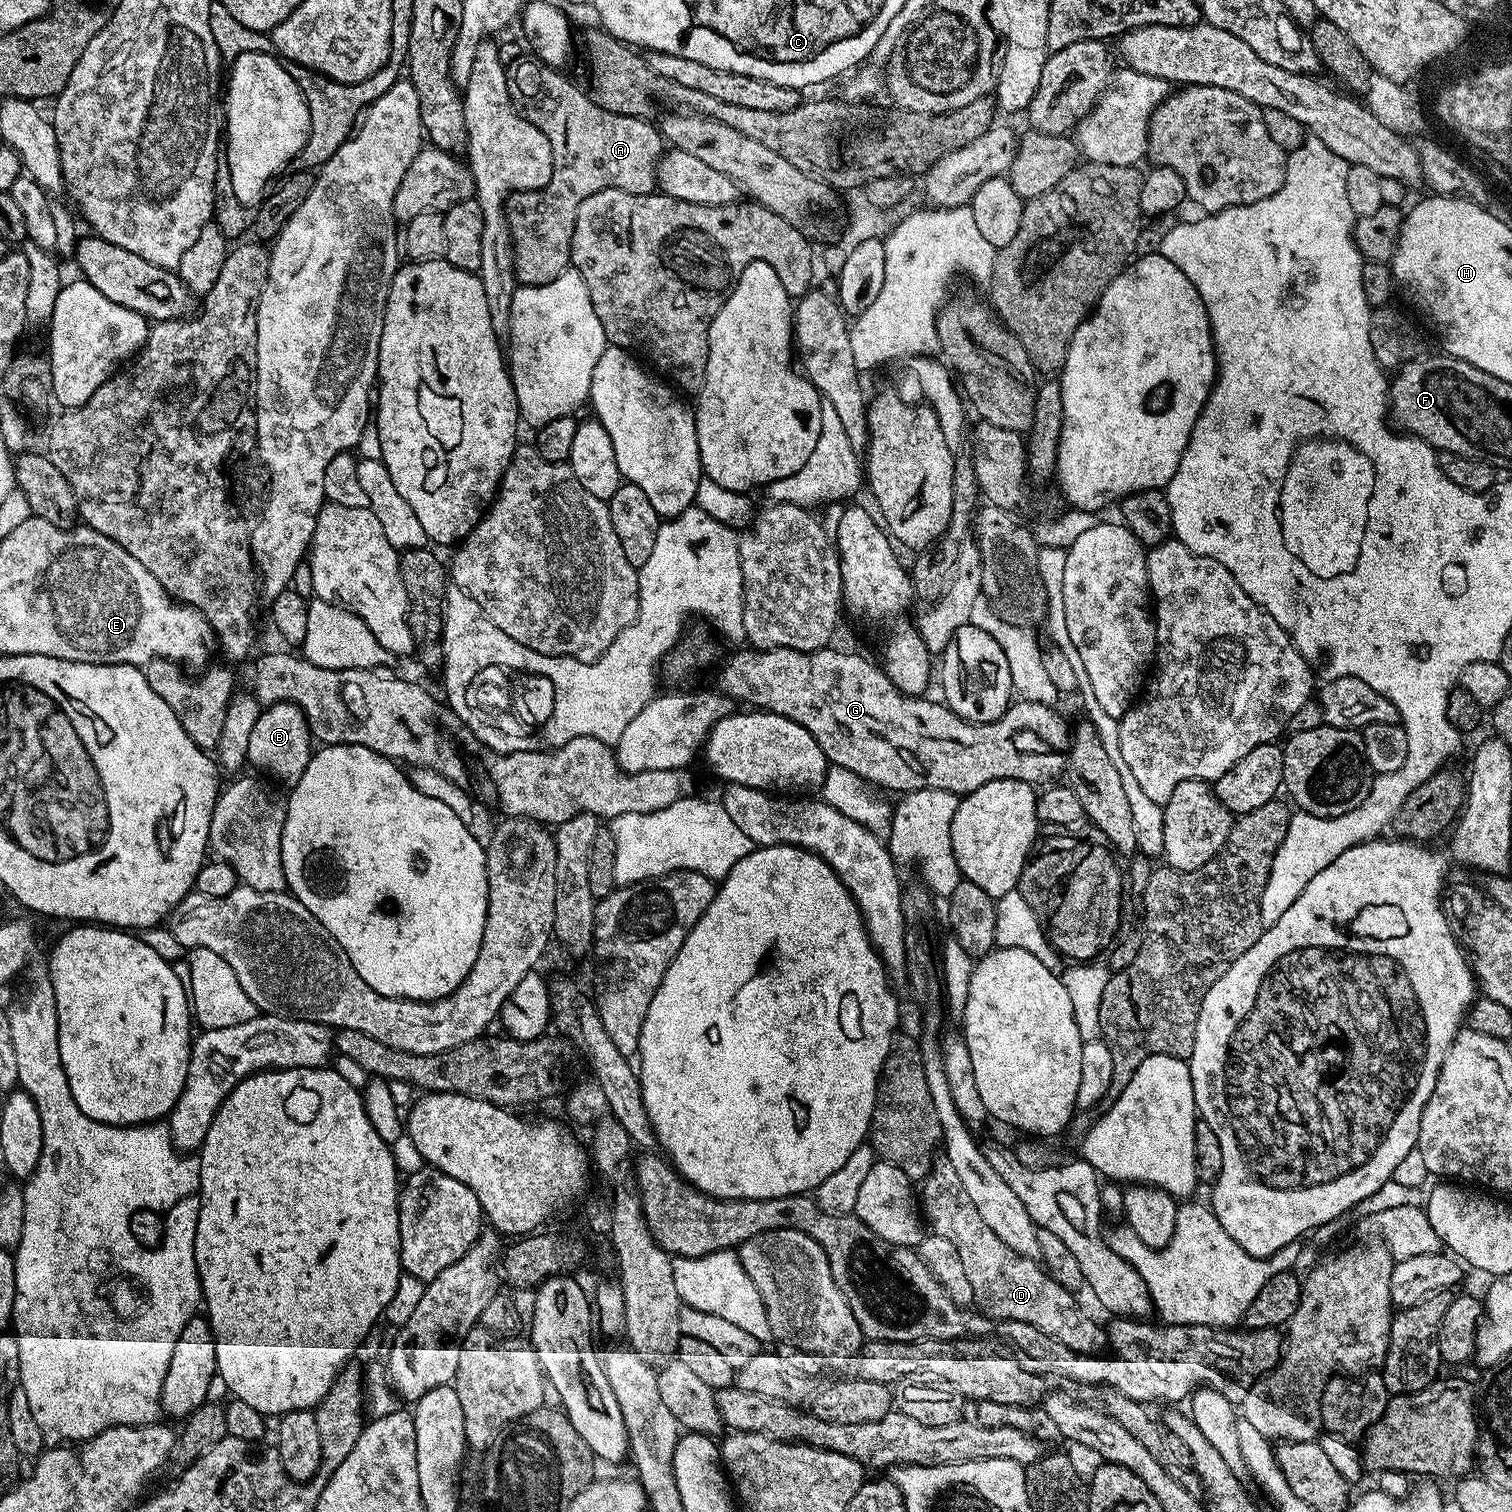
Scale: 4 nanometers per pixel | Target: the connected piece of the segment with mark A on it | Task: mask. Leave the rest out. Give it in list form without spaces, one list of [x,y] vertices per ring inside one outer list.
[[[535,58],[513,60],[507,65],[508,89],[512,104],[526,122],[538,126],[550,142],[554,158],[552,177],[544,188],[529,192],[513,192],[504,204],[506,222],[510,226],[510,238],[514,246],[514,274],[517,285],[542,286],[554,282],[569,271],[572,262],[574,218],[578,218],[578,206],[590,194],[598,194],[607,188],[626,190],[630,194],[652,194],[657,191],[656,167],[666,151],[666,141],[655,123],[638,116],[614,114],[598,106],[587,91],[584,92],[572,80],[567,80],[559,68],[551,68]]]

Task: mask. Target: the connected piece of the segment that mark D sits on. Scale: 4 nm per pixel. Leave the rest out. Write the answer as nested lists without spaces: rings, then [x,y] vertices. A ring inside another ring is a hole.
[[[944,1158],[933,1159],[922,1187],[924,1189],[919,1189],[918,1200],[922,1205],[923,1219],[935,1235],[946,1238],[958,1250],[962,1270],[966,1272],[966,1282],[970,1282],[973,1297],[981,1300],[979,1311],[996,1322],[1030,1322],[1034,1330],[1050,1334],[1054,1342],[1062,1342],[1062,1346],[1070,1346],[1070,1350],[1075,1352],[1100,1354],[1105,1351],[1107,1333],[1076,1309],[1076,1300],[1072,1297],[1075,1295],[1056,1283],[1039,1263],[1010,1250],[979,1220],[950,1162]]]

